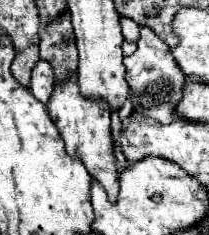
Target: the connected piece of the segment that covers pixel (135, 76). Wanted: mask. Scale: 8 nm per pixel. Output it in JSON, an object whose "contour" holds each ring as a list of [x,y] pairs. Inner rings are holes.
{"contour":[[[141,26],[137,52],[133,56],[127,56],[123,64],[127,68],[133,112],[141,112],[141,116],[149,116],[161,124],[169,124],[175,118],[175,108],[181,102],[181,88],[185,86],[185,74],[177,68],[169,46],[151,28]]]}

